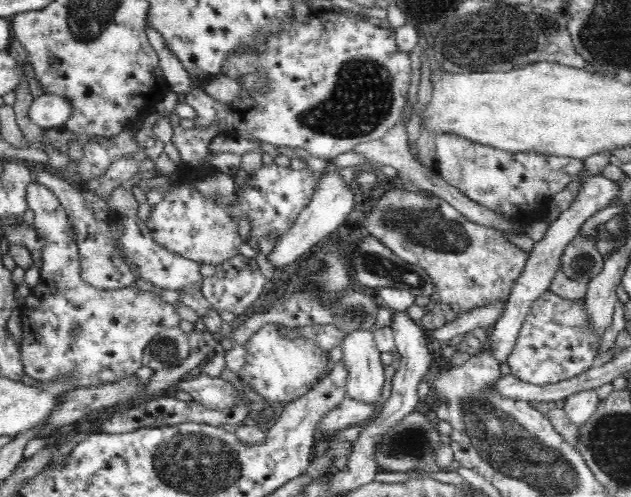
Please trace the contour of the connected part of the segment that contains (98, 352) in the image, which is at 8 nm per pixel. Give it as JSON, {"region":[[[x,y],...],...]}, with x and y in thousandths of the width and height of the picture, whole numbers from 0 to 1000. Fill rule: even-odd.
{"region":[[[59,364],[51,366],[43,378],[43,398],[46,421],[54,425],[54,449],[52,457],[62,469],[60,477],[68,483],[71,495],[67,499],[67,543],[62,545],[62,563],[57,573],[48,584],[48,592],[40,600],[40,612],[32,620],[33,648],[35,648],[35,694],[32,708],[32,732],[38,738],[38,753],[48,757],[48,761],[57,761],[57,765],[82,765],[86,757],[98,757],[105,748],[120,751],[120,759],[125,755],[125,777],[136,779],[146,773],[158,773],[158,769],[181,769],[187,761],[197,761],[197,757],[206,757],[212,753],[214,744],[219,744],[227,736],[227,708],[231,700],[231,692],[241,686],[257,664],[263,660],[284,658],[284,650],[288,646],[287,636],[282,632],[273,612],[260,608],[255,592],[241,592],[239,586],[219,584],[211,573],[203,573],[197,579],[152,579],[149,571],[139,571],[138,563],[133,563],[130,553],[132,519],[127,517],[127,503],[122,491],[122,483],[117,481],[117,467],[114,467],[114,453],[108,447],[108,435],[105,423],[98,416],[98,408],[94,400],[67,370]]]}

